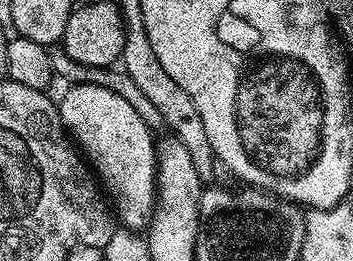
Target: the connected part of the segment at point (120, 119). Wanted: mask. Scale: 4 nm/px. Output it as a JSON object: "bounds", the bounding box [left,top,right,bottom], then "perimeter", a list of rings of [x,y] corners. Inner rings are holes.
{"bounds":[58,83,156,229],"perimeter":[[[73,83],[69,88],[72,89],[58,100],[60,120],[64,123],[65,132],[78,145],[79,151],[86,157],[91,171],[98,177],[99,183],[114,209],[115,219],[125,229],[143,229],[152,219],[152,206],[156,203],[156,140],[153,129],[148,128],[146,122],[142,122],[142,118],[138,118],[134,106],[130,106],[130,102],[126,102],[126,98],[118,98],[118,94],[114,94],[114,90],[97,84],[77,83]]]}

